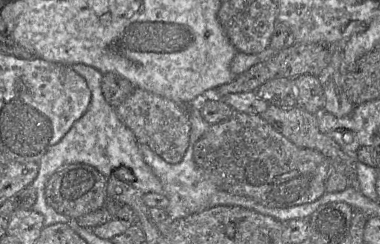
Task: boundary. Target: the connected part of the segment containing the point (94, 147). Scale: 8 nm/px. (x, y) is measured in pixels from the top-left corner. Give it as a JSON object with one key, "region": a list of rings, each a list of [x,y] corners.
{"region":[[[72,64],[70,67],[85,79],[91,92],[91,101],[84,115],[73,124],[57,144],[48,149],[39,161],[38,175],[31,184],[37,194],[36,202],[32,209],[44,217],[44,227],[56,223],[70,224],[71,220],[74,220],[56,212],[48,205],[45,198],[47,181],[54,173],[67,165],[87,164],[97,169],[106,178],[112,175],[116,169],[124,166],[131,169],[135,176],[135,180],[128,184],[143,193],[155,192],[164,194],[161,181],[143,159],[136,136],[121,122],[115,108],[105,100],[101,88],[103,74],[96,68],[85,64]]]}

